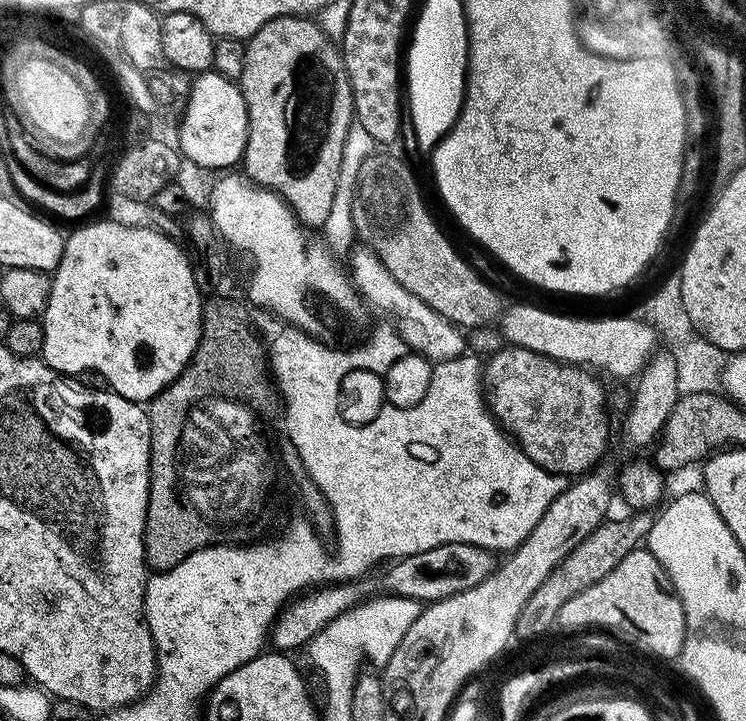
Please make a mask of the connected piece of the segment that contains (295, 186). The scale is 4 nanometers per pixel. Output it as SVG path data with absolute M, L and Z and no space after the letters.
M307 15L275 16L273 20L265 20L255 34L247 37L246 70L242 70L238 83L248 107L243 175L252 183L277 192L305 228L323 229L333 205L343 140L354 124L352 87L341 45L331 40L319 23Z

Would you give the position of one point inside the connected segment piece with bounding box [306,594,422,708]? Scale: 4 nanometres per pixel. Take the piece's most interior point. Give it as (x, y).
(373, 628)

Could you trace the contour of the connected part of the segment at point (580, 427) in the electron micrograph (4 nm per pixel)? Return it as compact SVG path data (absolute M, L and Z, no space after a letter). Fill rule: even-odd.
M504 346L483 365L482 391L497 425L520 443L537 469L579 478L599 465L608 448L606 388L595 379L599 380L589 369L561 364L534 350Z

